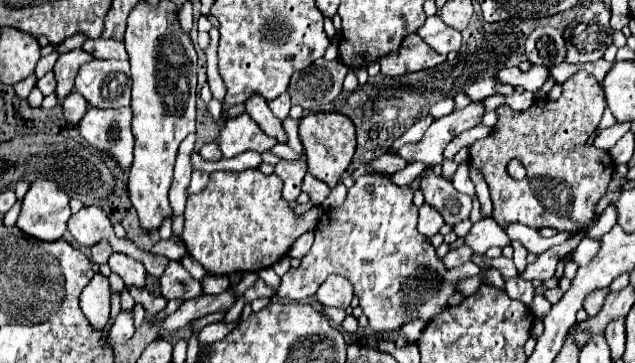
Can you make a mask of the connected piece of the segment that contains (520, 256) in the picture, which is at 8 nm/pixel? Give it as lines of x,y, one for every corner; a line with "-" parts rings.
514,241
514,243
512,243
512,247
514,250
512,259
518,270
518,275
520,275
527,266
526,257
528,252
524,249
524,245
522,245
522,243
518,243
518,241

